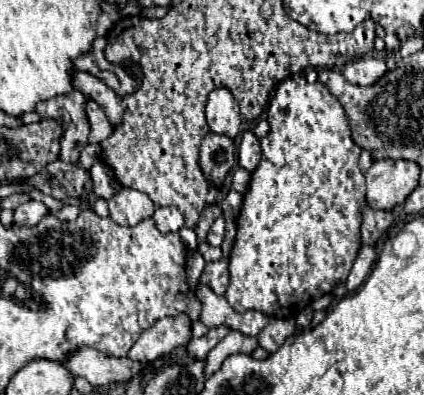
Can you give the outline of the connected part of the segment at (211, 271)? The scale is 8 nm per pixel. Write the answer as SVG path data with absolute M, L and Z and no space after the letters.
M220 259L216 263L206 263L200 283L208 285L218 295L224 295L224 291L228 287L228 259Z

